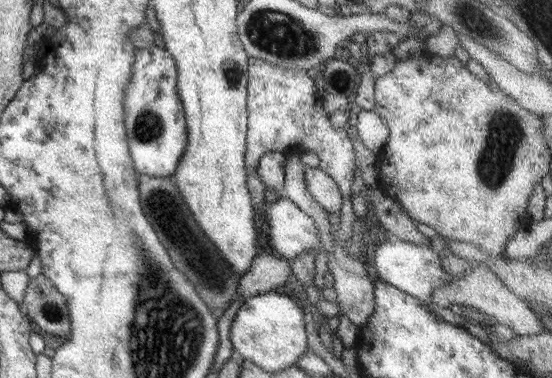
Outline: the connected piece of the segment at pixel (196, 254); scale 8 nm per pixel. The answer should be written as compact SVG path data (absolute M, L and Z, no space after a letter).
M138 174L137 189L140 208L144 209L144 217L158 235L158 241L166 243L166 249L180 249L180 263L172 265L186 277L186 281L194 287L196 295L213 315L220 316L236 295L238 277L232 273L230 266L220 261L216 249L212 249L204 233L200 233L200 227L196 225L192 213L188 211L170 177L148 177Z

